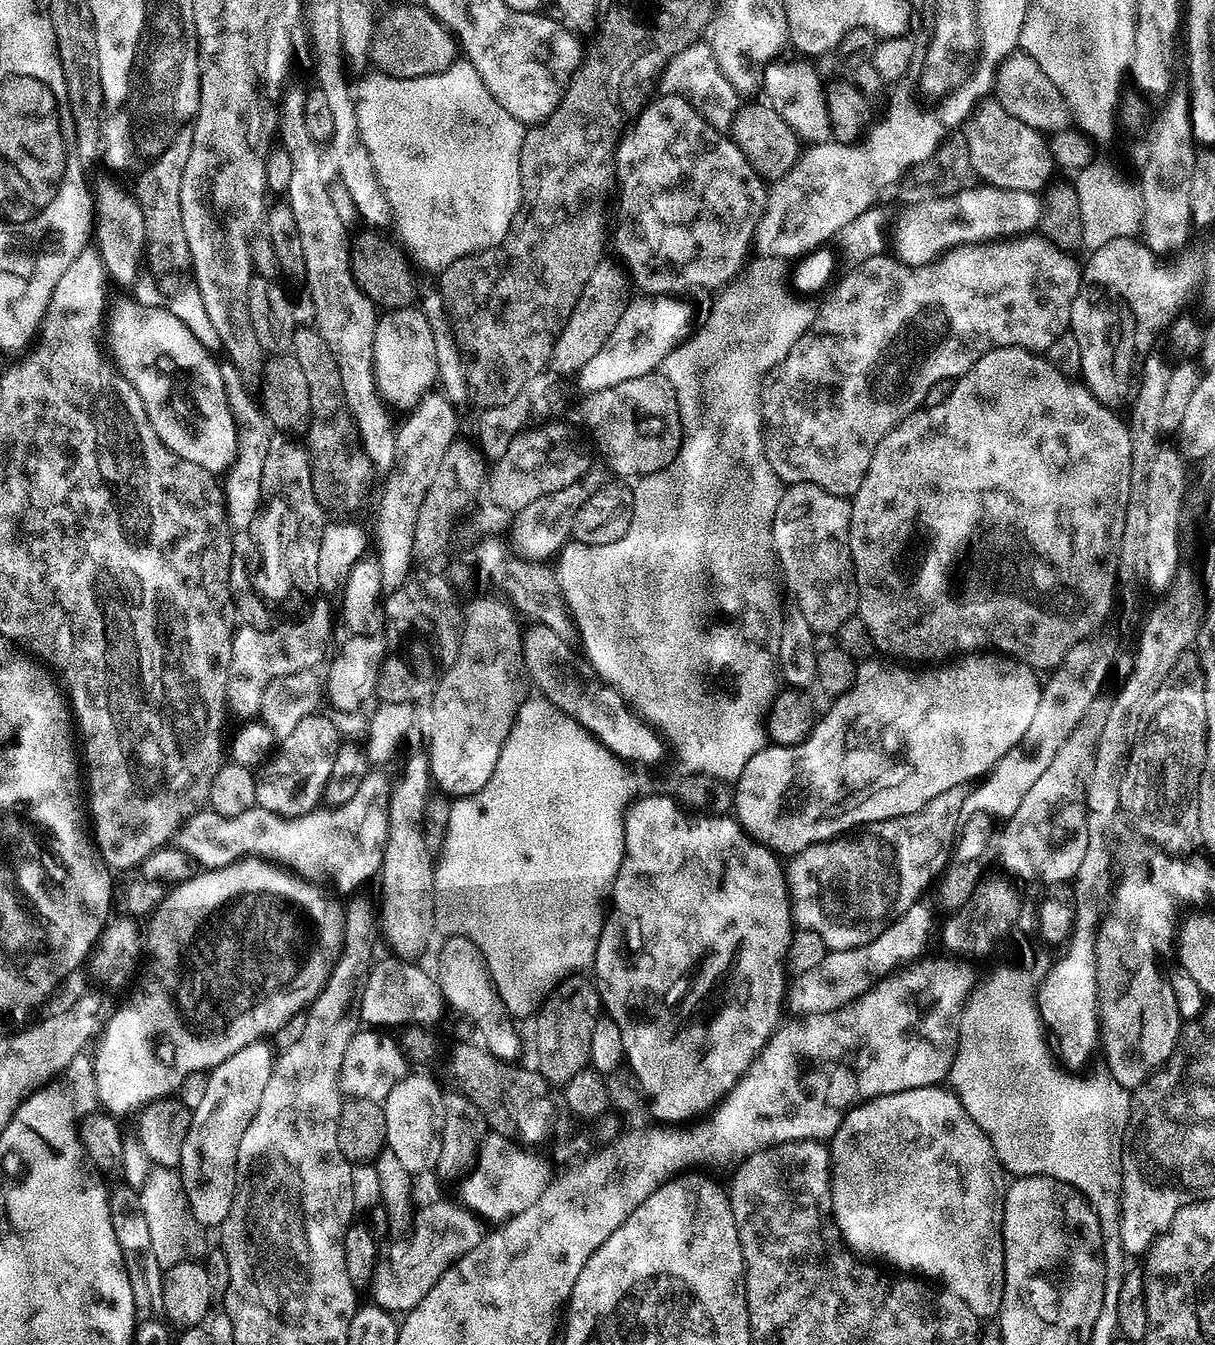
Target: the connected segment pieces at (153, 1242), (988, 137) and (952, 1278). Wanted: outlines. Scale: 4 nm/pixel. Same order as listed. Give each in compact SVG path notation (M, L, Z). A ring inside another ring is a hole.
M153 1167L144 1188L139 1193L140 1211L146 1218L146 1226L150 1230L150 1248L161 1267L165 1270L176 1263L199 1257L205 1233L191 1213L187 1198L184 1196L179 1171Z
M988 98L972 112L968 129L962 132L973 173L981 176L990 188L1002 190L1022 190L1043 193L1049 187L1048 175L1054 169L1054 161L1048 151L1048 143L1041 133L1024 122L1018 122L994 98Z
M944 1086L902 1090L898 1094L886 1094L873 1100L867 1100L865 1104L857 1104L855 1108L851 1108L844 1115L843 1122L833 1134L830 1141L830 1155L832 1157L832 1213L842 1238L857 1256L861 1258L885 1256L890 1263L900 1267L897 1269L903 1270L905 1273L916 1273L921 1277L939 1282L947 1291L962 1298L962 1302L966 1302L966 1306L978 1318L992 1318L999 1313L1004 1289L1004 1251L998 1231L997 1169L994 1167L992 1143L989 1142L988 1135L976 1125L974 1118L970 1118L970 1114L966 1114L966 1110L955 1092Z

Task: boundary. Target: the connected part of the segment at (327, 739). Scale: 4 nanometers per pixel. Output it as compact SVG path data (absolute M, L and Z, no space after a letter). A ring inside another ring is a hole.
M317 714L298 722L298 726L294 726L294 730L279 741L280 749L278 744L267 763L259 769L256 778L257 805L280 816L304 816L313 811L321 803L341 743L340 732L328 716Z

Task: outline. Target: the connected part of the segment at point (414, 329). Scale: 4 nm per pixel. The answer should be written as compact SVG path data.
M419 307L393 308L377 319L373 336L373 371L380 395L393 409L411 409L437 383L439 370L434 336Z

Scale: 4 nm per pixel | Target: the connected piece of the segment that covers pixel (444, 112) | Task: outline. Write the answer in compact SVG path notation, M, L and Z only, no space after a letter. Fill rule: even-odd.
M467 58L457 59L456 63L451 64L444 72L422 78L394 78L387 76L385 72L372 70L372 73L360 85L355 85L354 97L361 141L365 144L366 150L369 151L370 162L373 163L377 182L380 184L381 190L385 192L386 200L389 202L392 211L392 224L394 229L396 228L397 234L400 235L401 242L399 241L399 243L403 245L407 255L413 261L416 259L422 267L429 268L433 274L436 274L446 266L450 266L450 262L463 256L469 256L472 252L480 252L483 248L491 248L501 239L502 234L508 231L508 226L512 222L512 215L515 214L520 205L518 153L520 153L526 128L513 116L506 114L506 110L502 110L502 106L498 106L494 94L490 94L490 90L486 90L486 82L482 82L478 70L474 70L474 66Z

